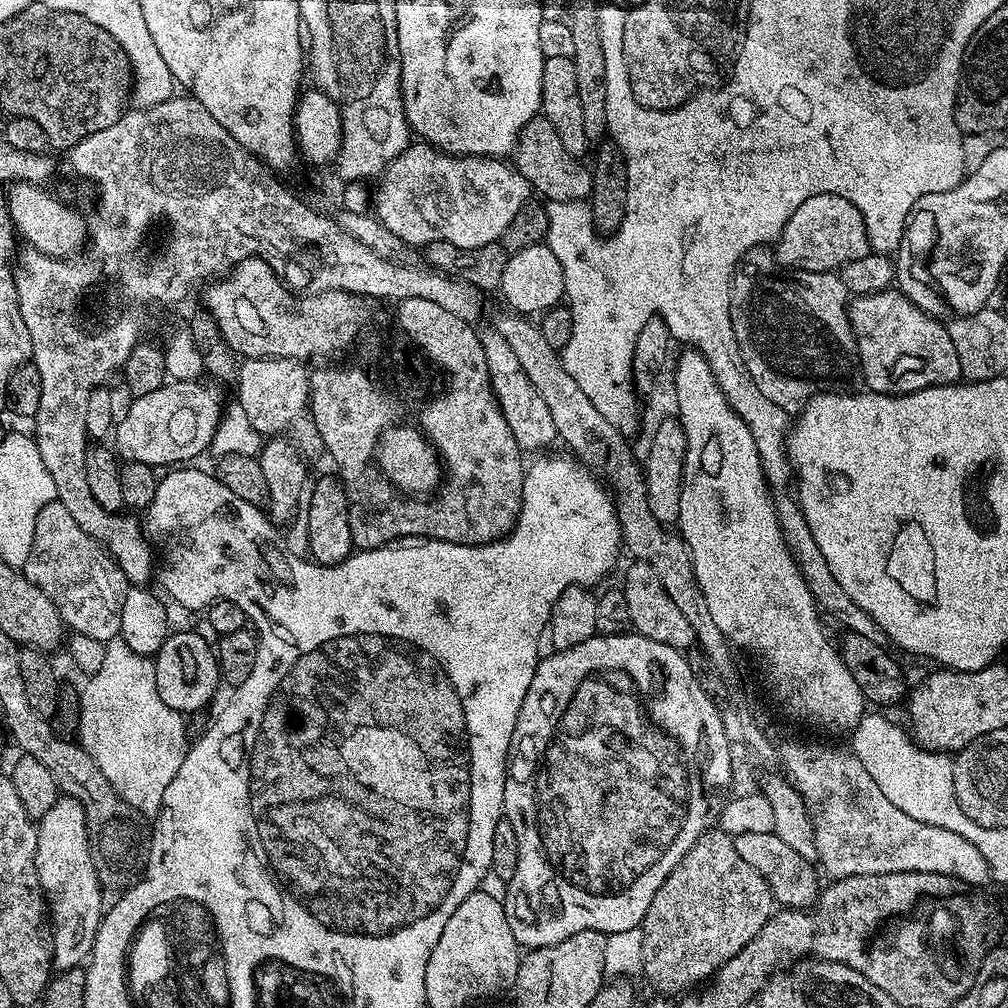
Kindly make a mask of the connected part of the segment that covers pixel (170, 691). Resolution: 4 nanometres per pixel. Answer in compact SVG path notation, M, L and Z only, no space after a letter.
M173 631L164 640L164 645L154 657L156 661L156 685L162 702L181 714L196 712L212 700L216 687L221 687L220 663L216 660L213 645L196 632Z

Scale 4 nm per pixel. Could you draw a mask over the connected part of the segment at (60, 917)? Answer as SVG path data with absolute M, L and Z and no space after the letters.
M60 795L36 824L36 869L52 922L52 967L65 972L81 967L92 955L94 938L104 917L104 892L88 843L86 814L80 801Z

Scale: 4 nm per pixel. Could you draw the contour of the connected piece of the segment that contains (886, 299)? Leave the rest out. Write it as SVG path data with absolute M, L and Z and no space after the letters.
M895 287L882 290L878 294L866 294L865 296L855 297L848 305L848 317L850 318L852 332L856 335L856 355L860 357L858 372L862 380L864 376L865 382L868 383L865 384L867 391L884 392L888 396L906 396L909 392L917 392L923 388L939 388L941 384L954 384L961 379L958 350L954 350L954 342L950 342L950 334L947 327L937 317L922 311L918 306L914 306L914 302L910 302L910 298L906 298L903 292L897 290Z

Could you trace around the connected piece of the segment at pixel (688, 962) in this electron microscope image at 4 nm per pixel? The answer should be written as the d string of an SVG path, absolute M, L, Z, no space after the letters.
M709 830L702 833L698 838L698 842L694 842L694 846L690 846L690 850L686 850L686 854L682 858L682 862L678 862L678 866L674 866L674 870L670 870L670 874L666 878L666 882L662 882L662 886L658 886L658 894L654 894L654 898L650 902L650 906L644 915L644 937L642 938L642 954L644 955L643 975L648 975L648 980L657 988L660 994L683 994L689 990L695 989L697 986L703 985L705 982L711 981L716 975L716 971L726 962L730 962L730 958L734 958L734 954L738 954L755 936L758 930L762 930L762 926L766 926L766 922L772 917L774 911L774 901L772 891L766 882L766 878L762 878L762 874L758 874L754 870L754 866L749 866L747 862L738 854L738 850L734 850L734 842L732 837L726 832L719 830Z

